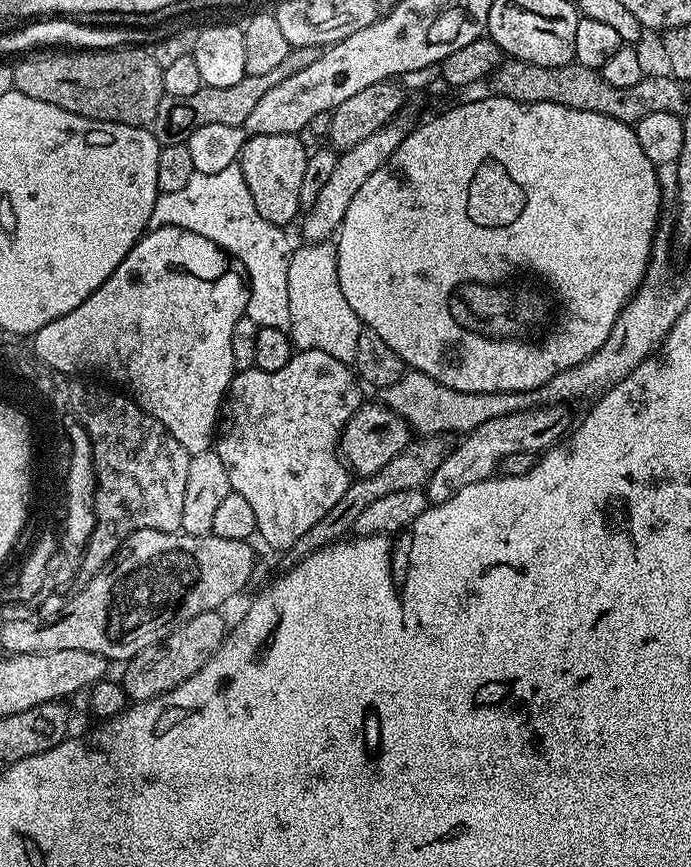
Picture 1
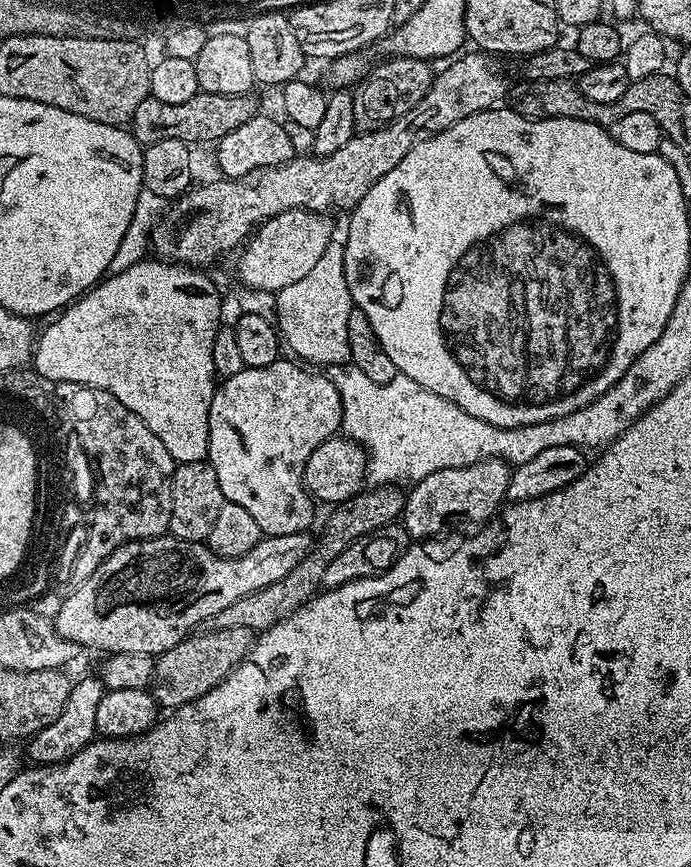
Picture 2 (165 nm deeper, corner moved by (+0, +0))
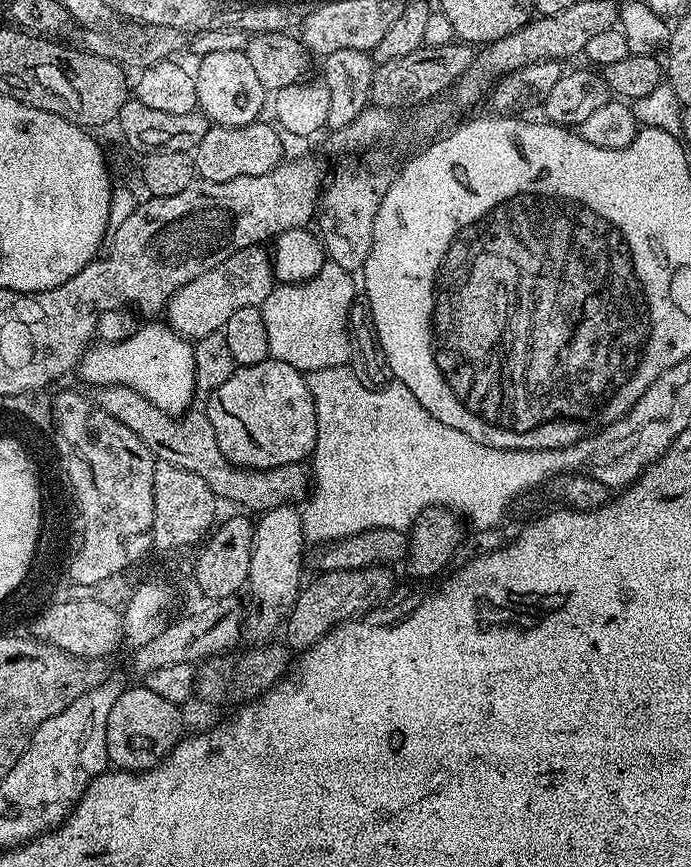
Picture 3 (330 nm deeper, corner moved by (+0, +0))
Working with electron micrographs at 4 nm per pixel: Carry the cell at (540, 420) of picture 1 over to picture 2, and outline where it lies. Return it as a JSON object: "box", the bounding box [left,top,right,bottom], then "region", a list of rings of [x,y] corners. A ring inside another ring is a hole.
{"box":[401,457,511,540],"region":[[[496,457],[470,466],[436,470],[409,487],[401,512],[403,526],[411,539],[421,540],[439,537],[452,520],[483,525],[501,509],[508,494],[510,476],[511,467]]]}

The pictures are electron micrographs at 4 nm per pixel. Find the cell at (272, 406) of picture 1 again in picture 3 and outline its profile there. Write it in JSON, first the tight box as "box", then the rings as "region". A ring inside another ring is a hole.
{"box":[206,359,318,468],"region":[[[267,359],[254,366],[240,366],[218,390],[207,397],[206,414],[222,454],[238,468],[277,468],[307,461],[318,434],[314,398],[308,389],[305,373],[281,360]]]}

